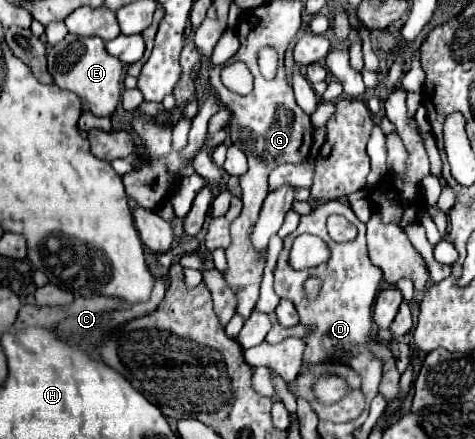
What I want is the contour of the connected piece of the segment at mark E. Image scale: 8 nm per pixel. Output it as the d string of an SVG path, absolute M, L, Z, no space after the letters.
M68 33L60 43L48 49L48 73L54 77L60 89L72 91L84 99L90 113L98 117L112 115L124 91L124 67L116 57L106 53L104 41L100 37L82 37Z

